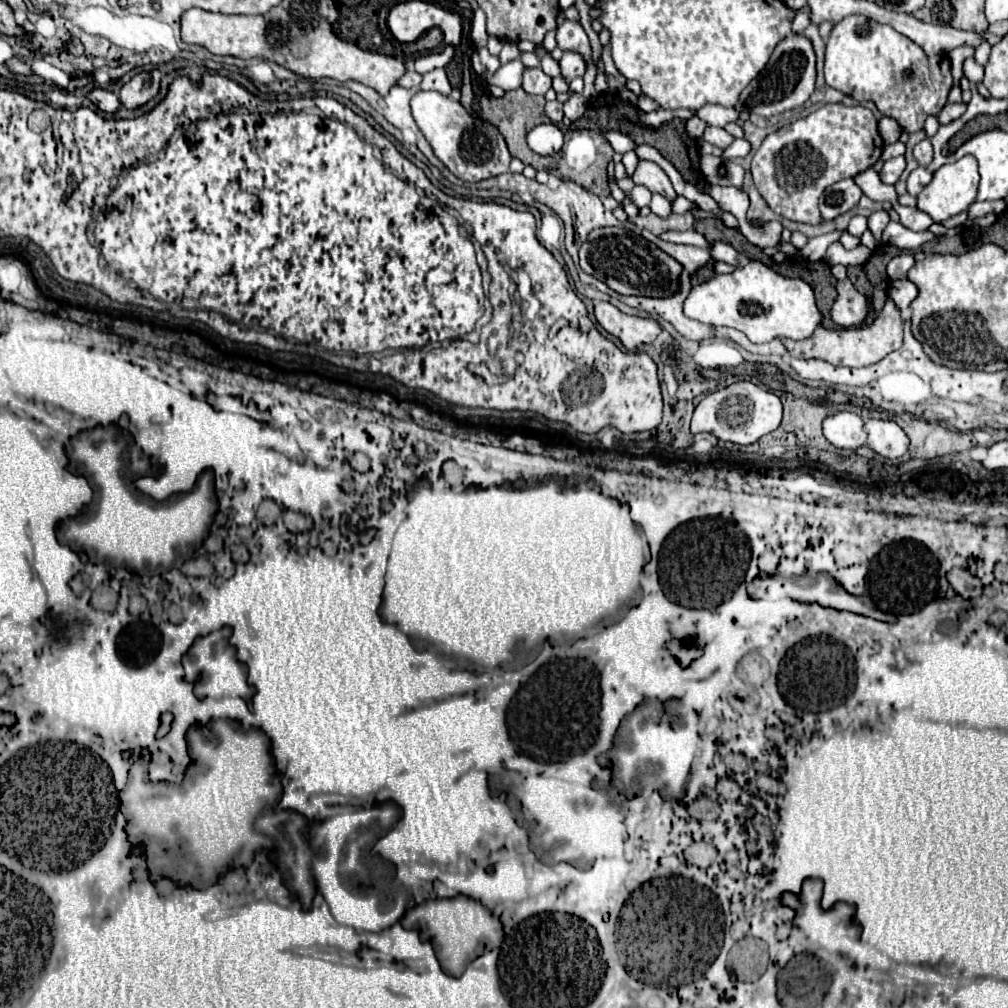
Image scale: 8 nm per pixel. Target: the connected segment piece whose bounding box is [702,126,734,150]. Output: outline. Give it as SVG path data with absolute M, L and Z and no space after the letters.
M712 126L704 130L702 138L704 138L706 142L710 142L710 144L714 144L714 146L722 148L722 150L734 142L734 138L732 138L724 128L712 128Z

